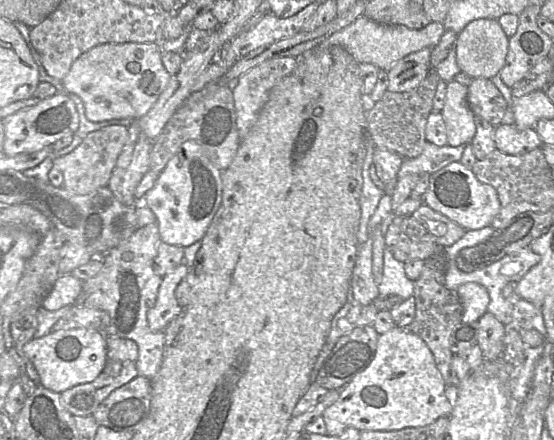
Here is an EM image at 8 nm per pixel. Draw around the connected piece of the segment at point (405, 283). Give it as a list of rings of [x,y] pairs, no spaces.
[[[391,249],[383,252],[383,270],[381,282],[377,285],[379,296],[397,295],[403,300],[413,296],[414,282],[404,272],[403,262],[393,256]]]

